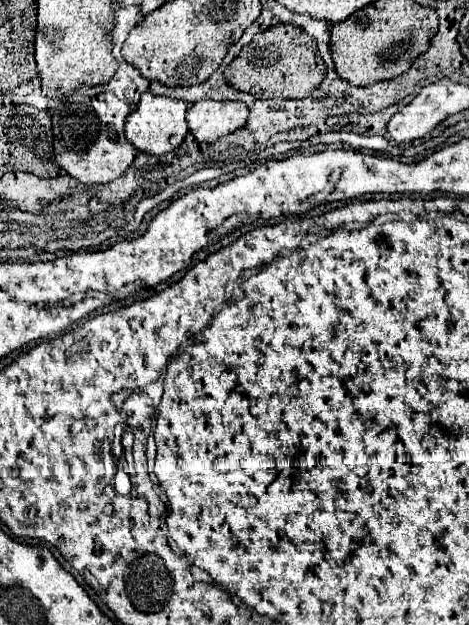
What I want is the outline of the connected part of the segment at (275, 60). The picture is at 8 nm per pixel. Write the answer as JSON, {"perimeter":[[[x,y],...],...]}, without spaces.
{"perimeter":[[[273,25],[255,35],[251,45],[241,49],[223,75],[229,87],[245,91],[257,99],[267,99],[269,95],[281,99],[303,99],[323,81],[325,65],[313,37],[293,25]]]}

